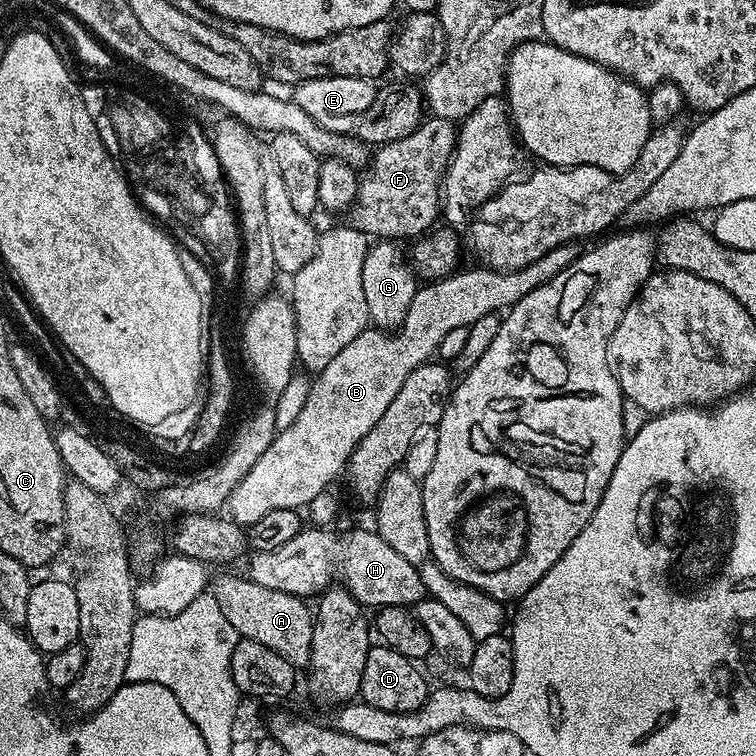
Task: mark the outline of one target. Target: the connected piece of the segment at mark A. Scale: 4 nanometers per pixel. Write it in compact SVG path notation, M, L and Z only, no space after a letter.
M220 576L211 581L210 593L218 602L221 613L226 616L227 621L234 626L234 630L240 638L262 642L262 646L270 646L286 662L290 662L297 670L308 667L310 650L312 649L312 626L314 623L314 612L311 607L307 608L305 601L294 594L282 594L282 590L269 590L266 586L258 586L258 582L240 576Z

